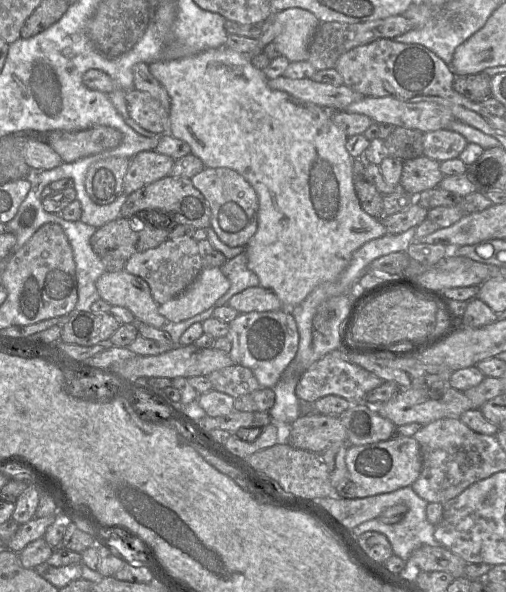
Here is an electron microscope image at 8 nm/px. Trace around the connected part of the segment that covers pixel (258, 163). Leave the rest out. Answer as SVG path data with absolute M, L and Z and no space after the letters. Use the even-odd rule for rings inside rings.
M227 46L209 49L196 55L170 61L155 61L148 64L150 73L164 86L170 97L169 134L186 142L191 153L197 156L207 168L230 168L239 173L253 187L258 196L258 227L245 247L247 268L259 279L259 286L274 292L282 303L283 311L290 313L303 302L320 284L334 282L349 265L353 253L370 240L387 234L379 219L367 214L361 207L353 183L352 163L354 158L346 149L346 134L333 122L332 113L313 103L302 101L290 94L269 87L263 70L253 66L249 55Z

